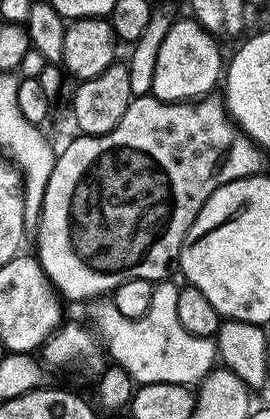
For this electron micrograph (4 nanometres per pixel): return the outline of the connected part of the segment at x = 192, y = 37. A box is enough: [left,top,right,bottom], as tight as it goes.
[152,17,223,103]

